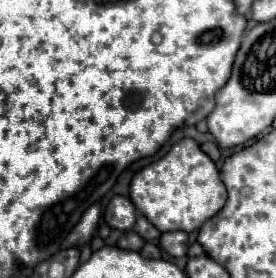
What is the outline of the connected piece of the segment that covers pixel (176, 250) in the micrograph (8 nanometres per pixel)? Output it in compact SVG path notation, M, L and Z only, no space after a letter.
M172 231L172 233L162 233L160 237L160 247L172 255L172 257L182 257L188 251L188 235L184 231Z

